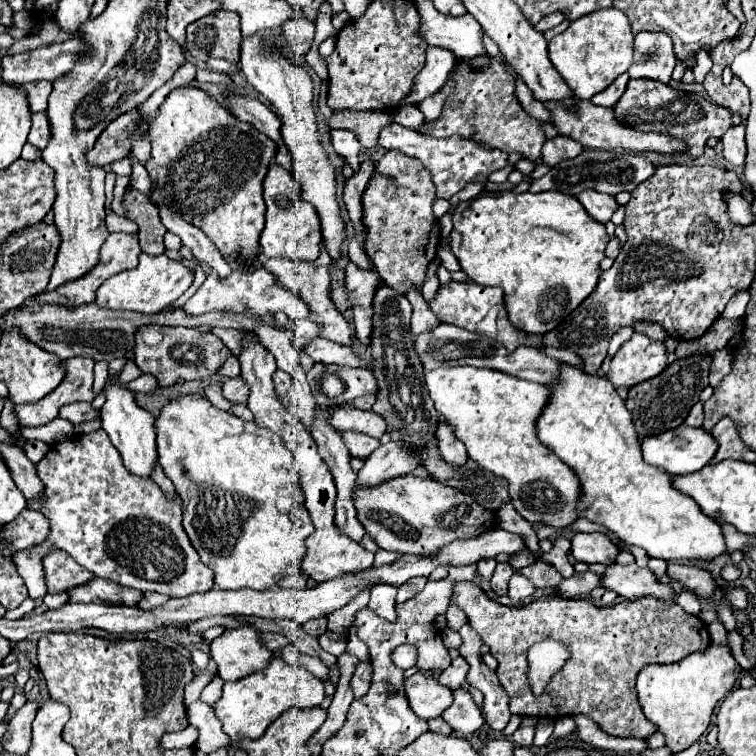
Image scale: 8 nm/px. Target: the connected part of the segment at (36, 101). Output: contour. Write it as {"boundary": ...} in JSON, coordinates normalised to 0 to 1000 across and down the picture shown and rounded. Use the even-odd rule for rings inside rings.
{"boundary":[[[56,107],[56,110],[34,110],[34,112],[24,112],[24,118],[34,120],[42,149],[61,147],[61,136],[63,136],[63,126],[69,120],[69,110],[61,110],[61,107]]]}

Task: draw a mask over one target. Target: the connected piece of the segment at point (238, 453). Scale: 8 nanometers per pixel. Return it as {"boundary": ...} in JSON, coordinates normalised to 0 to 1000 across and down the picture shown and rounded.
{"boundary":[[[246,522],[225,530],[206,554],[209,604],[220,631],[230,639],[243,663],[243,702],[270,747],[283,755],[288,779],[352,779],[368,766],[397,758],[402,739],[402,716],[415,702],[413,687],[402,671],[402,649],[386,620],[386,599],[370,575],[357,567],[325,560],[304,544],[291,544],[265,522]]]}

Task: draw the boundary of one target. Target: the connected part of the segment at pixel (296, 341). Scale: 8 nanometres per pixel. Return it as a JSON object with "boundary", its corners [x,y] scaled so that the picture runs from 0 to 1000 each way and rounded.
{"boundary":[[[402,422],[402,425],[392,425],[389,430],[381,430],[386,438],[389,438],[389,446],[384,448],[386,456],[392,462],[402,459],[405,456],[405,448],[410,446],[418,446],[421,443],[421,430],[418,427],[410,427],[410,422]]]}

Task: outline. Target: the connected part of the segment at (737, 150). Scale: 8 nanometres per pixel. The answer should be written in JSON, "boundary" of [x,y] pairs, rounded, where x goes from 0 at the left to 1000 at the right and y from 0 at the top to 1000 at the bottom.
{"boundary":[[[971,165],[966,168],[955,184],[955,205],[960,213],[968,218],[981,218],[987,208],[987,189],[984,189],[984,165]]]}

